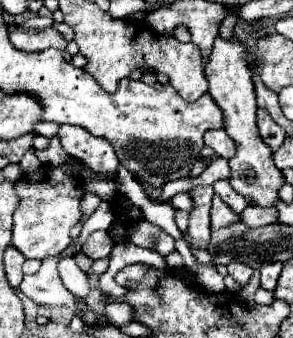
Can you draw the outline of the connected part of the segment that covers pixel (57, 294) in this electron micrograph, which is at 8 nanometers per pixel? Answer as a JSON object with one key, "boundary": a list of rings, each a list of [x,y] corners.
{"boundary":[[[59,255],[43,261],[41,269],[35,275],[25,275],[19,285],[19,291],[39,305],[61,305],[79,313],[79,305],[75,297],[59,281],[57,261]]]}

